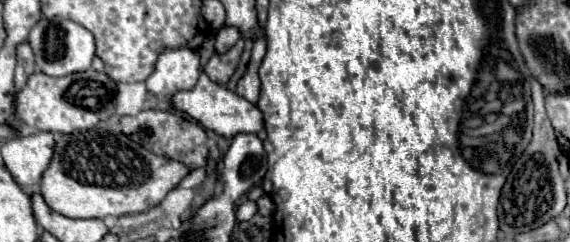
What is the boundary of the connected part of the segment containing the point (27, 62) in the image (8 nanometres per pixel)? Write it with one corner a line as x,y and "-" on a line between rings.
28,43
16,47
16,91
26,85
26,79
34,73
34,53

